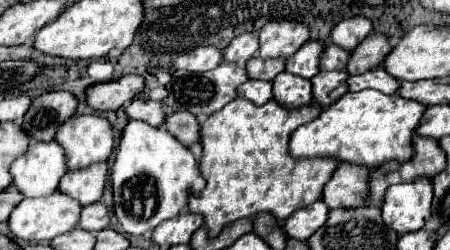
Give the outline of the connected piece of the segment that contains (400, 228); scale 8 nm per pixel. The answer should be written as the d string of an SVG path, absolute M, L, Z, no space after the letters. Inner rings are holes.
M417 178L407 184L389 186L383 202L383 222L397 234L415 232L425 226L431 216L433 182Z

